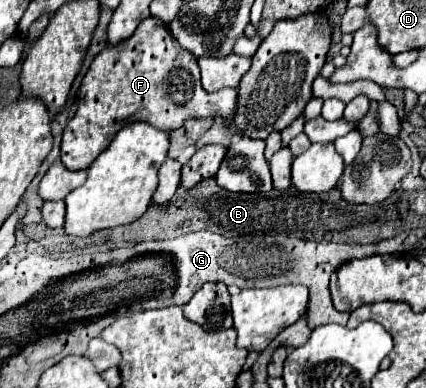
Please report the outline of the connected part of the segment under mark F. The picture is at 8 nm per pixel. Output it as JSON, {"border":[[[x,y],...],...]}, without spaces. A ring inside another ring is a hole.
{"border":[[[147,19],[141,21],[135,33],[123,43],[105,47],[85,73],[79,89],[79,109],[63,131],[61,161],[67,169],[87,169],[97,155],[109,147],[113,135],[123,125],[135,121],[145,121],[157,129],[165,129],[167,133],[183,127],[187,119],[223,117],[227,123],[233,121],[237,111],[237,91],[227,87],[207,93],[199,81],[197,59],[185,49],[177,51],[169,63],[153,63],[153,59],[145,59],[145,51],[141,51],[145,27]]]}

